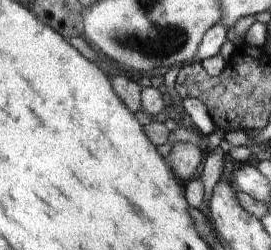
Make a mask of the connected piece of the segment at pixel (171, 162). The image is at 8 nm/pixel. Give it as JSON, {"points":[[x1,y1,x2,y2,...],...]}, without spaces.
{"points":[[177,142,164,159,177,180,191,180,203,162,203,152,191,143]]}

